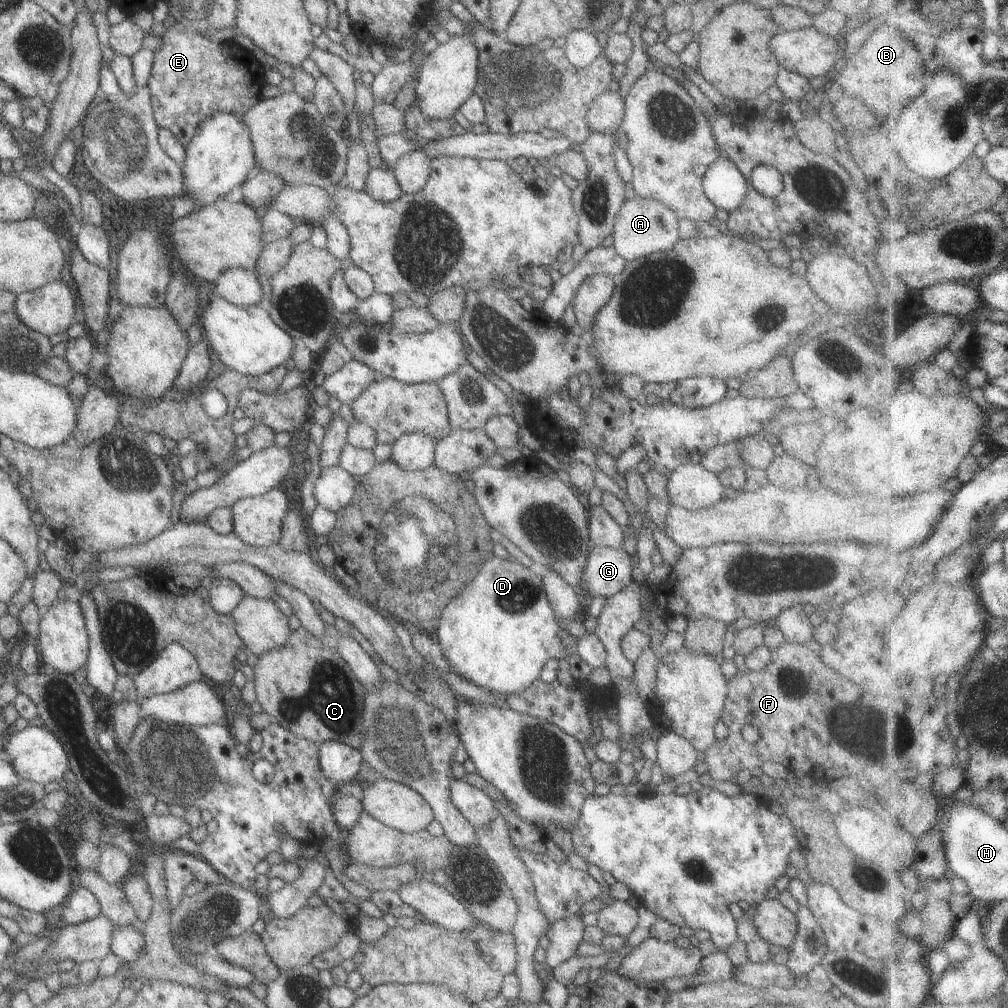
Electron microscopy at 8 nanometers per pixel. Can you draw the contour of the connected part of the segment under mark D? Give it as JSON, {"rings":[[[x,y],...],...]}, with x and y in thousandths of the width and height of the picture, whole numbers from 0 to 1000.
{"rings":[[[486,550],[473,563],[468,574],[439,602],[429,632],[436,640],[444,661],[457,673],[482,686],[514,689],[534,673],[543,655],[563,653],[563,649],[557,641],[550,607],[543,597],[535,570],[520,563],[507,552],[506,556],[498,556]]]}

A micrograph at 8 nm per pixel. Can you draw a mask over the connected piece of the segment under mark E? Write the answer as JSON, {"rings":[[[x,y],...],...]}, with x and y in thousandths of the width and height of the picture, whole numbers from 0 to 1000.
{"rings":[[[172,23],[159,37],[158,48],[151,52],[148,62],[149,74],[146,87],[154,121],[158,127],[166,128],[183,146],[188,143],[196,123],[214,111],[242,112],[259,98],[259,88],[263,87],[260,73],[261,63],[255,62],[249,51],[230,41],[214,43],[204,40],[200,33],[180,23]]]}

